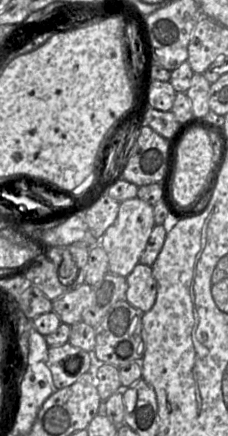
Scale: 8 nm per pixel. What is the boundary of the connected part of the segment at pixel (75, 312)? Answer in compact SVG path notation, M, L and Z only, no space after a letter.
M83 283L52 301L52 311L62 323L74 325L82 321L82 312L93 302L93 288Z

